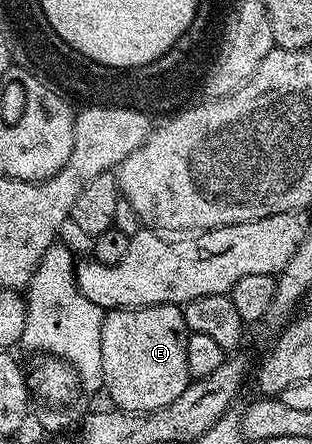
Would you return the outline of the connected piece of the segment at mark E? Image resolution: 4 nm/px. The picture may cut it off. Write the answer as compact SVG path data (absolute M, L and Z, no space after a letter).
M178 305L133 306L106 311L101 328L103 386L118 409L148 414L165 408L193 381L185 360L188 328Z

